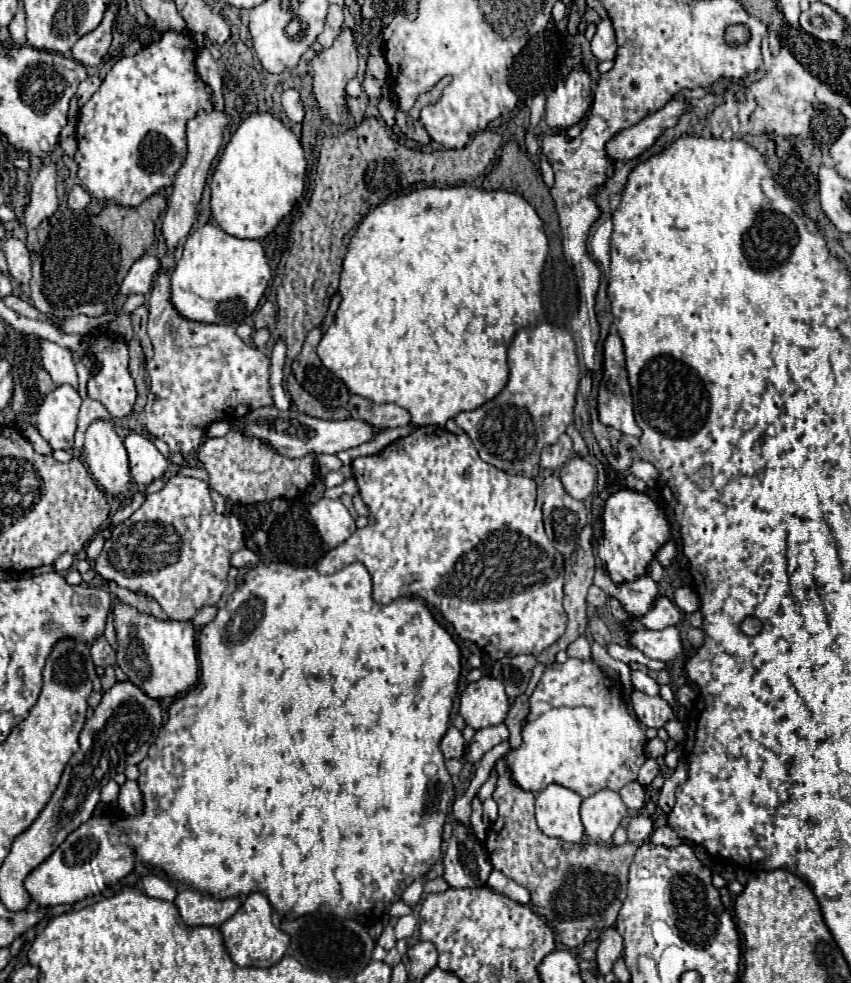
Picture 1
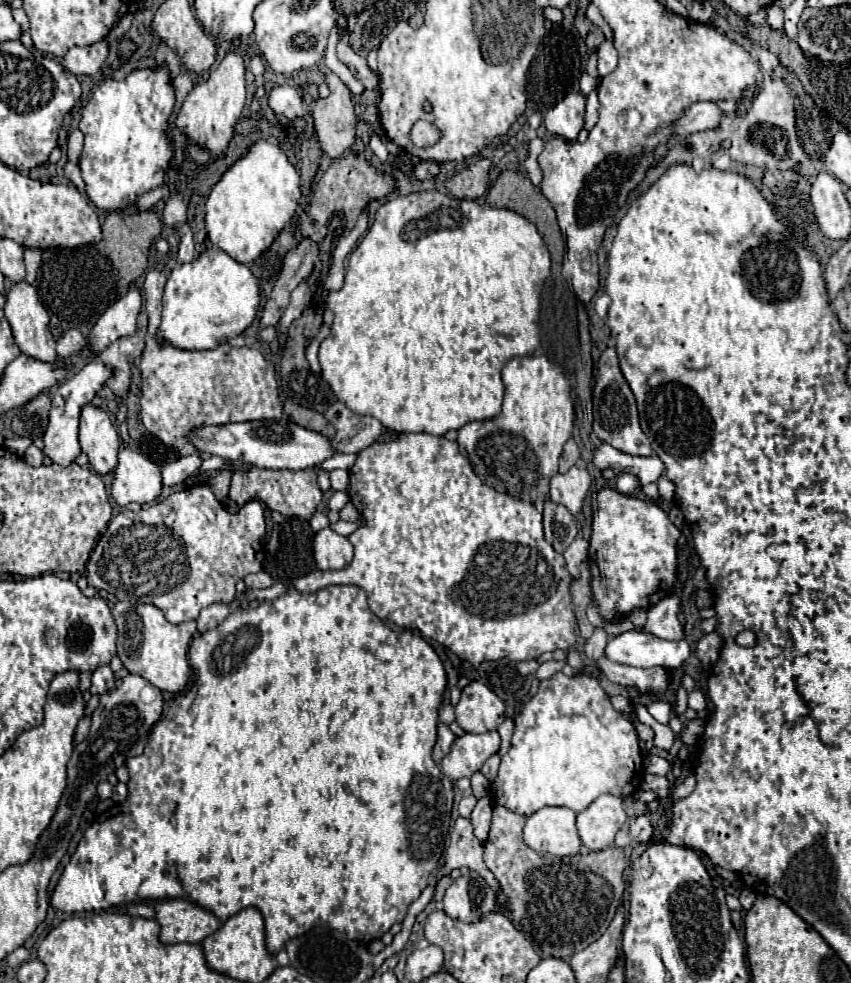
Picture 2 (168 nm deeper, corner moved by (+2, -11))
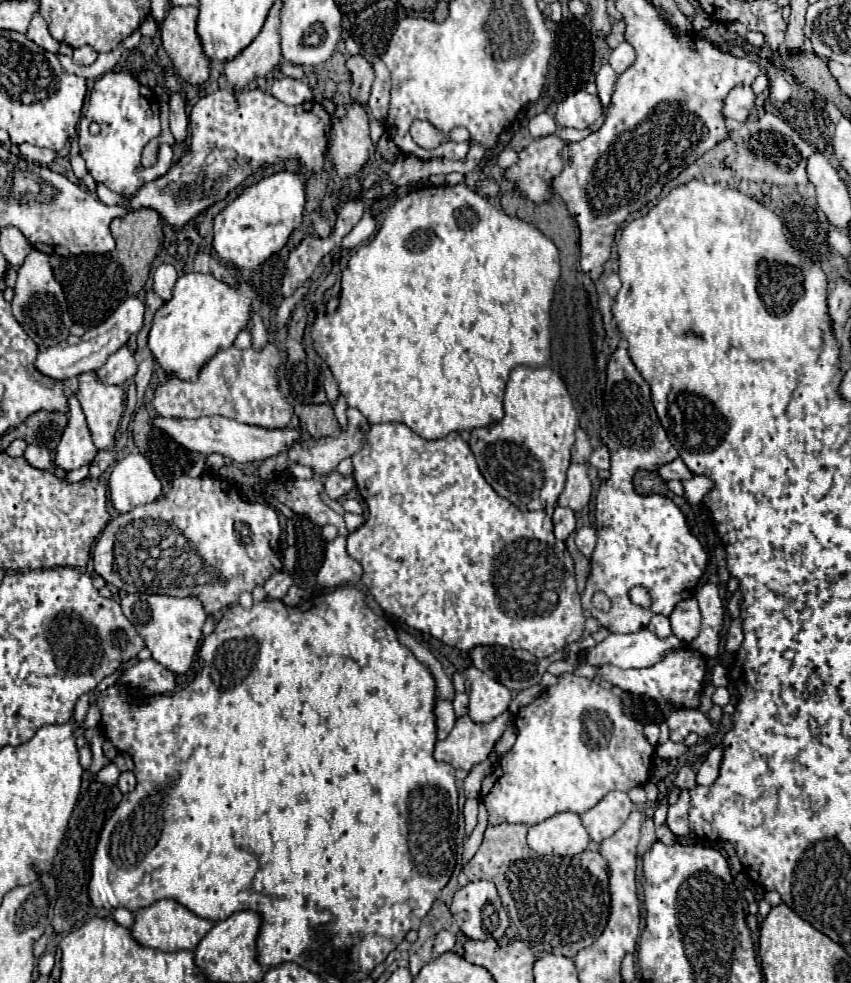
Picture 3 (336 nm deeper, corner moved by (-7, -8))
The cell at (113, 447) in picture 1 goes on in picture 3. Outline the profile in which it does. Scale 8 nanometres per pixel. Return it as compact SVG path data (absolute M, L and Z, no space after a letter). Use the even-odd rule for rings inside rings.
M85 373L85 375L79 377L77 397L79 397L83 413L87 417L87 425L89 425L95 447L99 451L113 449L115 447L115 435L117 435L117 429L119 429L119 421L121 421L121 415L123 415L123 397L125 397L123 387L103 385L103 383L95 381L93 373Z

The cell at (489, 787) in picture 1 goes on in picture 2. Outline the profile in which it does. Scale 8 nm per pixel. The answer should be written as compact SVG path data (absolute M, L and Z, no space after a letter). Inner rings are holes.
M492 754L492 756L484 762L484 766L480 768L480 772L492 782L494 776L496 776L496 772L498 772L498 766L500 766L500 754Z

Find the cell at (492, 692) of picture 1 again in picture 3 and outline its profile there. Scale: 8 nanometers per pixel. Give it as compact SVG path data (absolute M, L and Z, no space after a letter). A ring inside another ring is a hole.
M475 667L463 671L467 675L467 695L469 695L469 717L475 723L487 723L507 711L511 703L511 691L487 677Z

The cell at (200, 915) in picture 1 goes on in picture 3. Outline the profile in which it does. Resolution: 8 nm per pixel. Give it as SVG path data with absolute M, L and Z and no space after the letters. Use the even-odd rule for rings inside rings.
M163 899L137 913L137 919L133 923L133 939L145 947L153 947L159 951L181 951L181 949L193 951L199 945L199 941L211 931L213 925L215 925L213 921L197 917L179 901Z

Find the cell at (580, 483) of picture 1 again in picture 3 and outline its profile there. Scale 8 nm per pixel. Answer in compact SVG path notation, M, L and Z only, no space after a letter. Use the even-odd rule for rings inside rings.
M571 465L567 471L567 483L559 495L559 505L573 511L581 511L591 499L591 479L587 475L587 465Z

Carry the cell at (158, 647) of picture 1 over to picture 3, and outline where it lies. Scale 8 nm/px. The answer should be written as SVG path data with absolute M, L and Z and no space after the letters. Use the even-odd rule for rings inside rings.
M125 595L121 599L121 607L125 617L135 625L135 631L143 637L151 657L159 661L159 665L171 669L175 675L185 675L191 669L203 635L201 629L207 619L199 599L177 599L167 595Z

